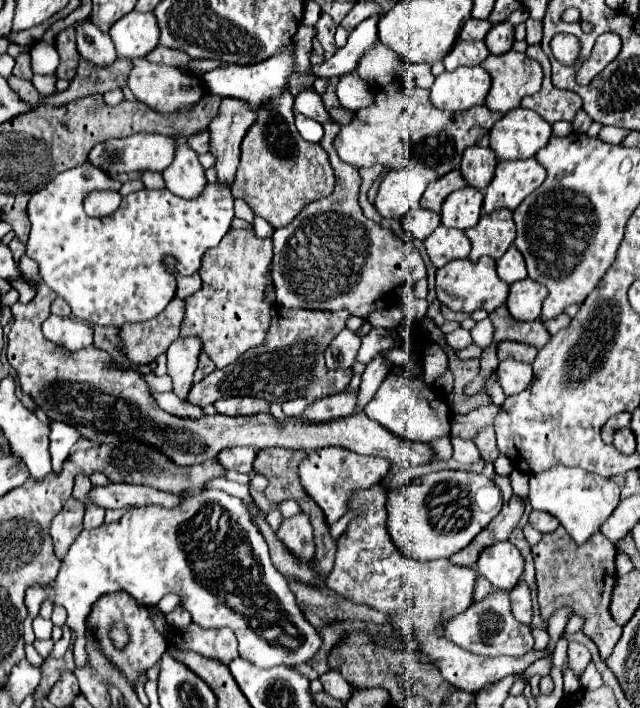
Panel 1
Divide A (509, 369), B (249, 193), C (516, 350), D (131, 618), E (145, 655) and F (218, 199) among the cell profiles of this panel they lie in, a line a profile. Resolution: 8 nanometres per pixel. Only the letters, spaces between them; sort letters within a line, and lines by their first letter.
A
B
C
D E
F

